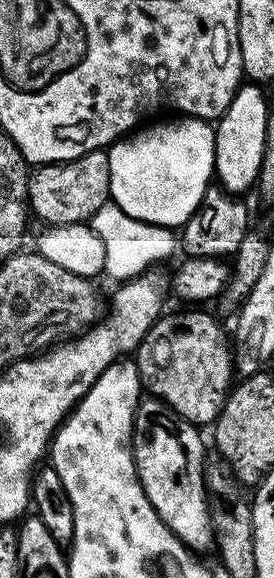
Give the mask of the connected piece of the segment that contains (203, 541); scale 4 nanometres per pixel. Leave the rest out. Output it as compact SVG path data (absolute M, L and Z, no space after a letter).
M156 399L142 400L133 420L133 462L137 478L159 519L190 551L215 545L211 498L205 484L207 460L202 430Z

